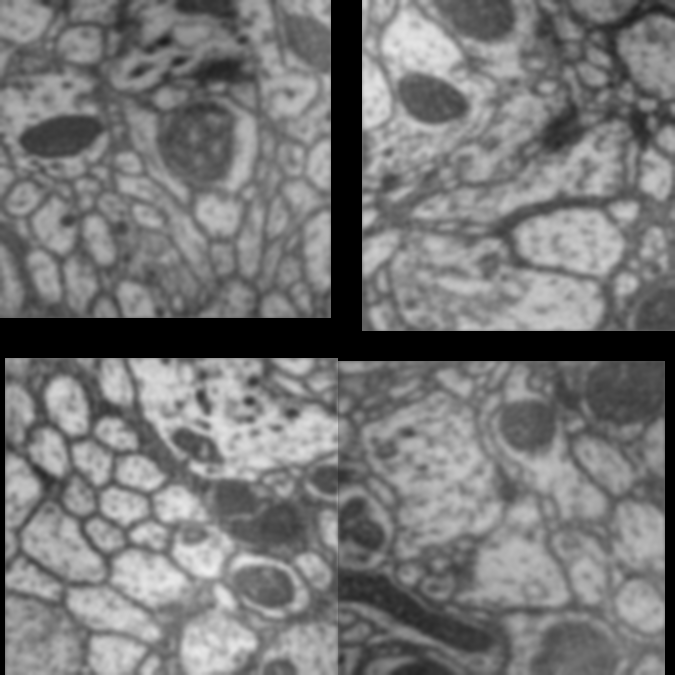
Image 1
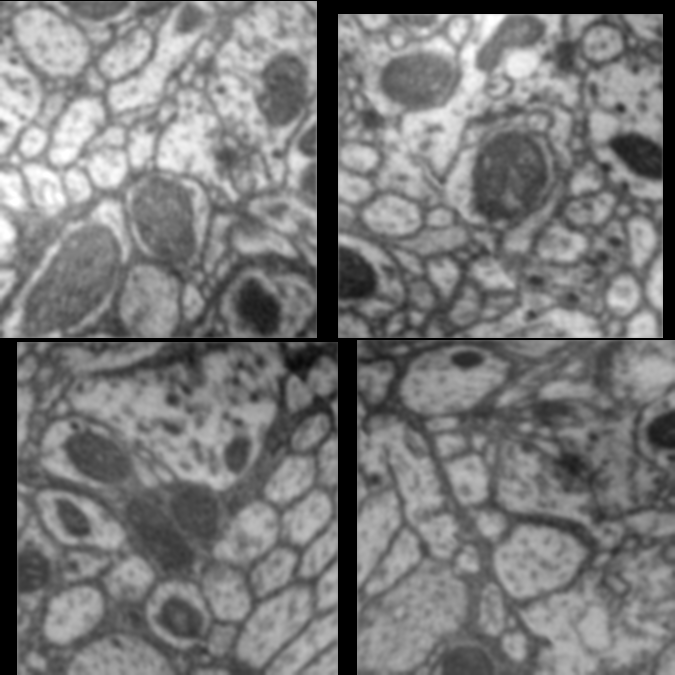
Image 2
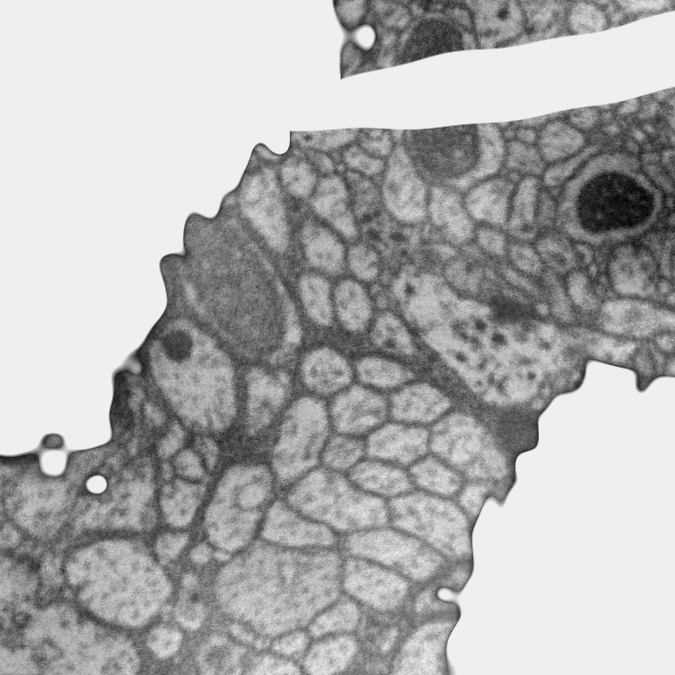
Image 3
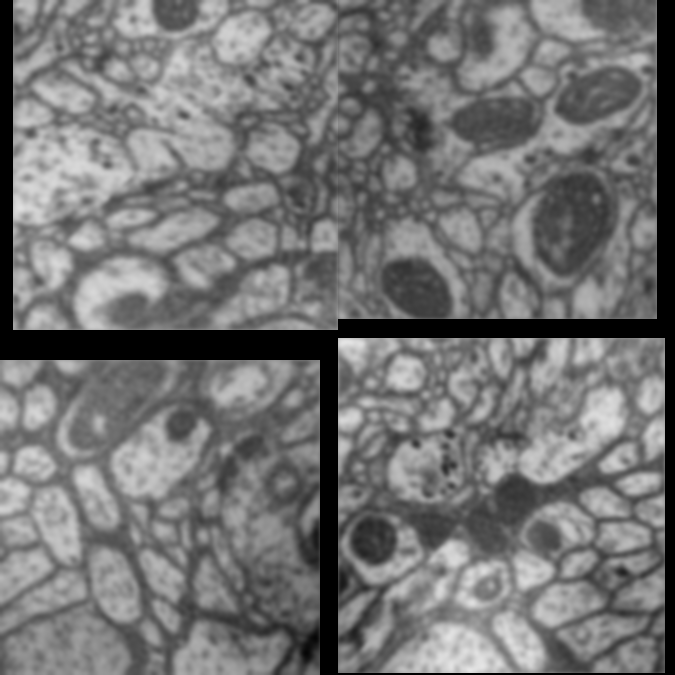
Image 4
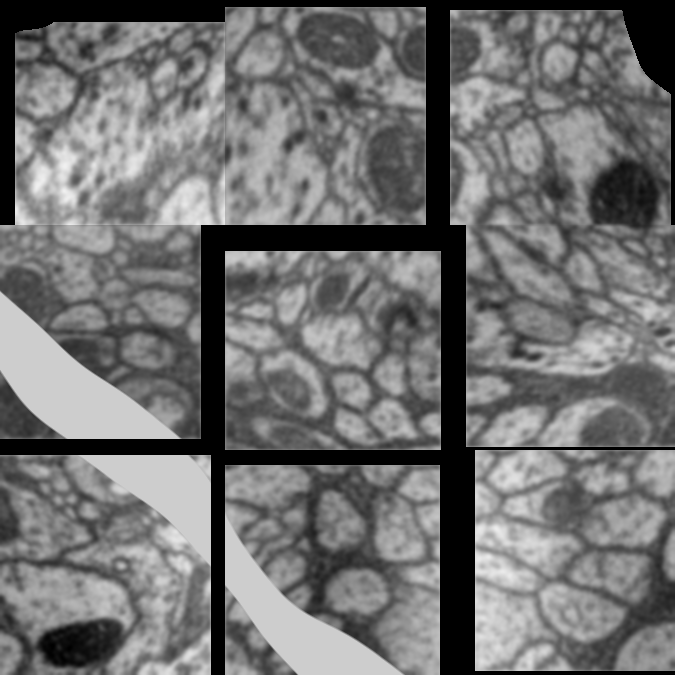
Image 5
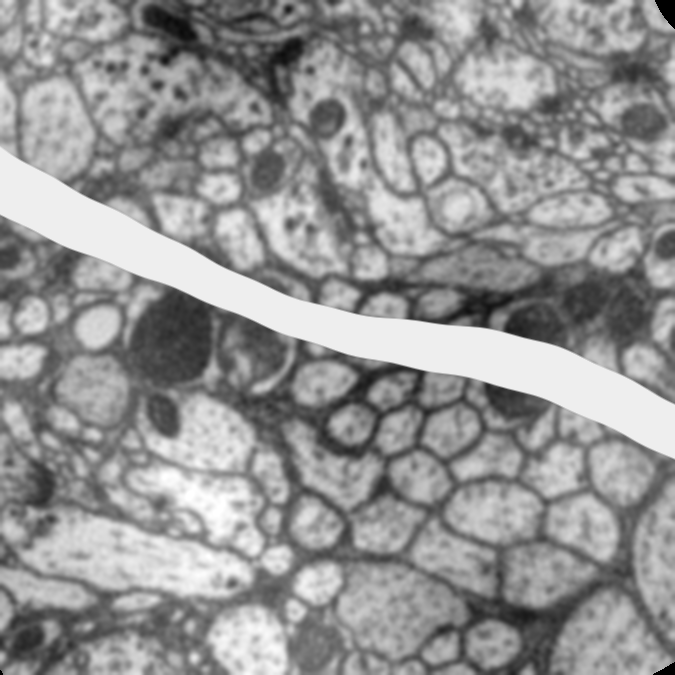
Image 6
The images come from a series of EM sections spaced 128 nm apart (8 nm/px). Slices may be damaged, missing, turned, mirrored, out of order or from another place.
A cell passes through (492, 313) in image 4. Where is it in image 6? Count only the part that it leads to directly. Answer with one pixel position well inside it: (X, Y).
(458, 208)

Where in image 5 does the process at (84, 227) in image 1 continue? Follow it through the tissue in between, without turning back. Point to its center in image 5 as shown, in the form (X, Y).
(388, 374)

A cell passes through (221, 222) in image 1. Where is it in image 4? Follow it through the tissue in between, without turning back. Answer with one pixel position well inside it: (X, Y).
(520, 306)

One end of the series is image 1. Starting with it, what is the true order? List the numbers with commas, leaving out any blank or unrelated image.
1, 2, 3, 4, 5, 6

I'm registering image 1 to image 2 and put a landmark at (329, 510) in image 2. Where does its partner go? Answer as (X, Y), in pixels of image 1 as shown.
(106, 513)

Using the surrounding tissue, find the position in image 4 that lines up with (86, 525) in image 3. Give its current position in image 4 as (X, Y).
(257, 626)

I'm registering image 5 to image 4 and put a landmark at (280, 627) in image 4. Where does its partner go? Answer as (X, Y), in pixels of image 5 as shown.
(149, 673)

